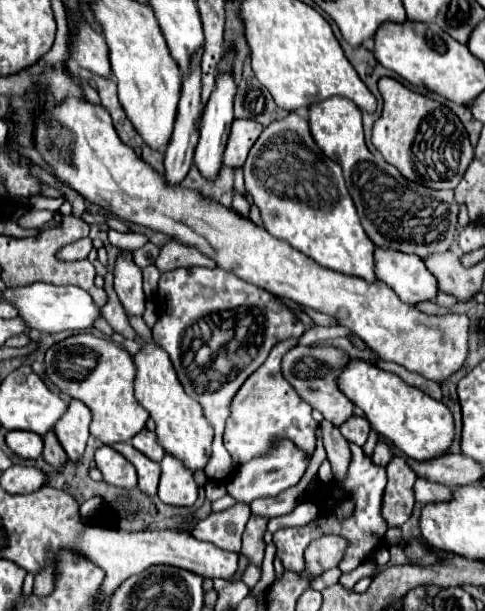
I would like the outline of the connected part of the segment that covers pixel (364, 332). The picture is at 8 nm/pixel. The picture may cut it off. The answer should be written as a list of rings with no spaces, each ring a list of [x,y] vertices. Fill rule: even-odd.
[[[65,98],[55,110],[47,110],[47,114],[39,114],[35,118],[35,150],[41,154],[41,158],[53,168],[55,176],[79,192],[83,198],[101,204],[105,210],[121,218],[123,222],[141,224],[147,228],[153,228],[157,232],[163,232],[183,246],[195,246],[197,250],[203,250],[203,254],[211,256],[215,264],[227,272],[233,272],[235,276],[243,278],[249,284],[255,284],[275,296],[293,300],[297,304],[309,306],[317,312],[329,314],[337,318],[337,322],[345,328],[349,328],[355,336],[365,340],[365,344],[375,350],[381,360],[397,362],[405,366],[407,370],[419,372],[421,376],[443,382],[449,378],[455,370],[459,370],[467,358],[467,328],[469,320],[465,314],[445,314],[441,318],[425,316],[415,306],[409,306],[401,302],[395,292],[379,282],[379,284],[367,284],[363,278],[347,276],[333,272],[329,268],[319,266],[305,254],[299,254],[293,246],[287,246],[287,242],[277,240],[275,236],[267,234],[265,228],[253,224],[249,218],[243,218],[241,214],[235,214],[235,210],[227,210],[221,202],[215,202],[213,198],[201,194],[193,188],[183,186],[167,186],[163,182],[163,174],[159,174],[153,166],[147,166],[147,162],[141,162],[141,158],[131,150],[131,146],[125,146],[121,138],[115,132],[115,126],[111,122],[111,114],[107,114],[107,108],[101,104],[93,104],[85,98]]]

